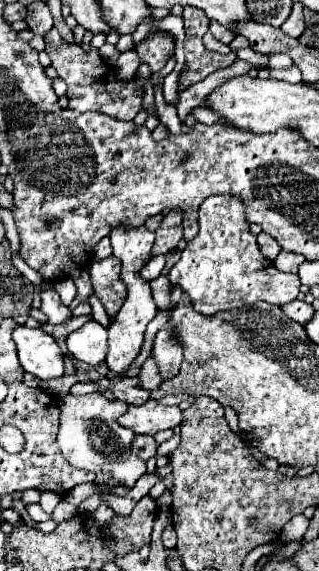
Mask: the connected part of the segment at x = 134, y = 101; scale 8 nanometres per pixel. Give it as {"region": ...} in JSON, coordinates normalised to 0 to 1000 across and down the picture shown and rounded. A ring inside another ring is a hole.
{"region":[[[154,56],[141,63],[147,74],[147,98],[160,102],[160,116],[179,123],[179,130],[210,144],[210,172],[216,189],[241,196],[304,193],[317,200],[335,200],[367,210],[417,210],[429,196],[442,193],[448,158],[423,151],[423,140],[411,144],[373,144],[361,123],[348,123],[335,112],[323,112],[310,91],[298,84],[279,88],[279,95],[254,84],[254,77],[210,77],[185,56]]]}

